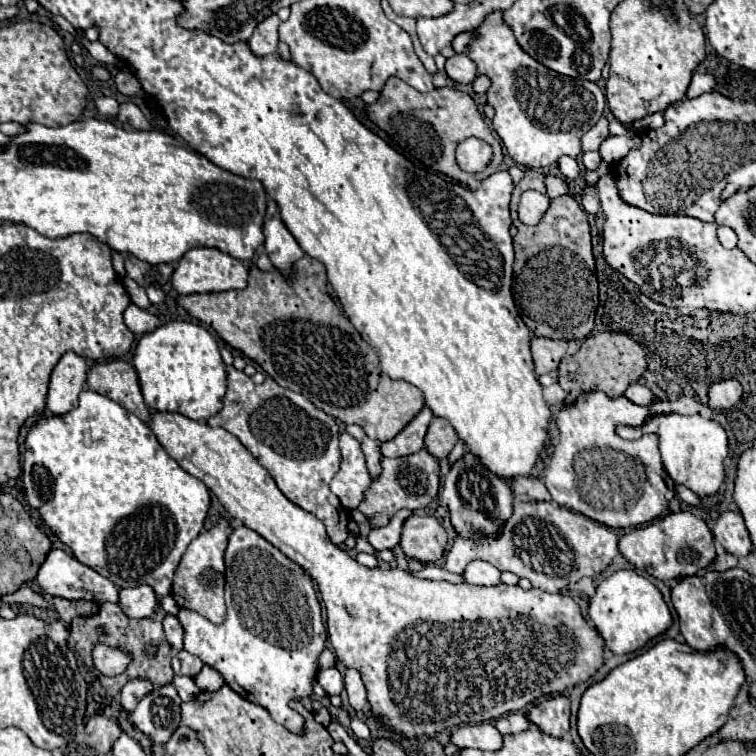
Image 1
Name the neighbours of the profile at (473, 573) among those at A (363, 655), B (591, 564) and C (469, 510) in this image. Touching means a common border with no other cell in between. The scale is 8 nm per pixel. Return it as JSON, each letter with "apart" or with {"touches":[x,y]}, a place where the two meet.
{"A":{"touches":[482,585]},"B":{"touches":[483,560]},"C":"apart"}

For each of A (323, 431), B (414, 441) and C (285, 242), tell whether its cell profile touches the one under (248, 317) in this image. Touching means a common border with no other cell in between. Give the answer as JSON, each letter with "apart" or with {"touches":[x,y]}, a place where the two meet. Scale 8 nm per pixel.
{"A":{"touches":[303,396]},"B":{"touches":[402,428]},"C":{"touches":[290,268]}}

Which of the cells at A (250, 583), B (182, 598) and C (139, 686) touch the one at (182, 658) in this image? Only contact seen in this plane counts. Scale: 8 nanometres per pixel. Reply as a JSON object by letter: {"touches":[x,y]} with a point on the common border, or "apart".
{"A":{"touches":[194,654]},"B":"apart","C":"apart"}

